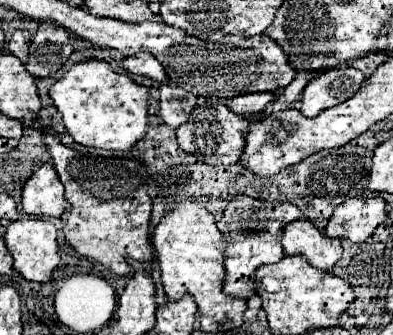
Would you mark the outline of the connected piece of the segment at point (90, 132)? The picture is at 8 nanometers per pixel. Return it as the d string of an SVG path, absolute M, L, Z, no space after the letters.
M87 60L75 64L49 92L55 102L55 108L63 114L63 124L67 132L73 136L77 144L103 148L103 150L121 150L127 152L135 146L135 142L143 140L147 126L149 126L149 88L135 84L125 74L115 74L107 62L101 60Z

